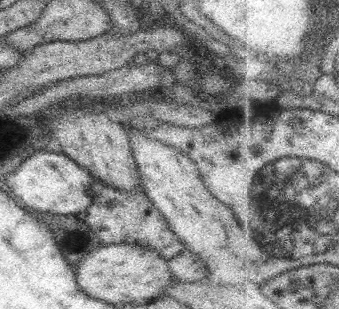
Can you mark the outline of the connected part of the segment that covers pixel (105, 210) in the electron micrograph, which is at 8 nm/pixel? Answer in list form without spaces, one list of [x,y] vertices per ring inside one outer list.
[[[95,180],[92,183],[92,204],[86,209],[86,224],[100,238],[102,244],[132,243],[154,248],[162,258],[172,258],[184,250],[182,242],[170,230],[166,220],[158,214],[154,204],[138,192],[122,192]]]

